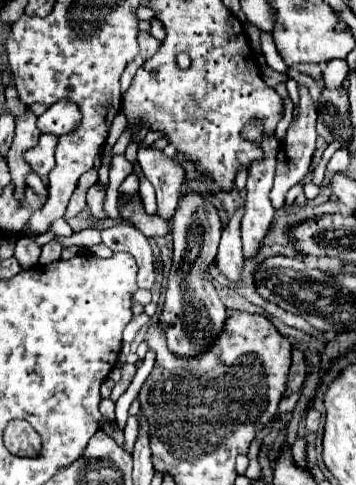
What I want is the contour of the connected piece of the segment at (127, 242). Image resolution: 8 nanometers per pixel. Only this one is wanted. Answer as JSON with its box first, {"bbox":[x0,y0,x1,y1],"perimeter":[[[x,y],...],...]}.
{"bbox":[101,220,155,288],"perimeter":[[[121,220],[119,224],[105,228],[101,232],[103,244],[109,246],[113,252],[127,252],[137,260],[139,274],[137,282],[141,288],[151,288],[155,280],[153,272],[153,252],[149,246],[149,240],[127,220]]]}

